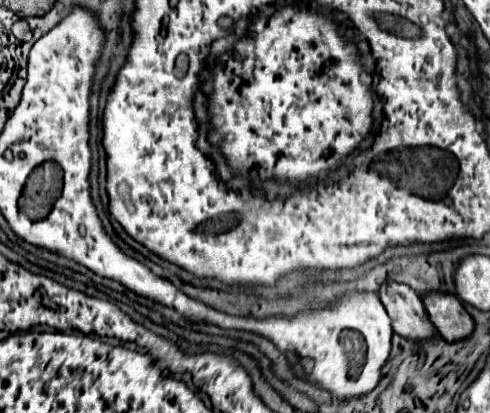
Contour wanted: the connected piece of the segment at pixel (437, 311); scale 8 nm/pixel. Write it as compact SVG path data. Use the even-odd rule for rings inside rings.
M430 293L422 297L430 321L436 325L444 341L456 343L466 339L474 331L474 319L468 315L464 305L448 293Z

